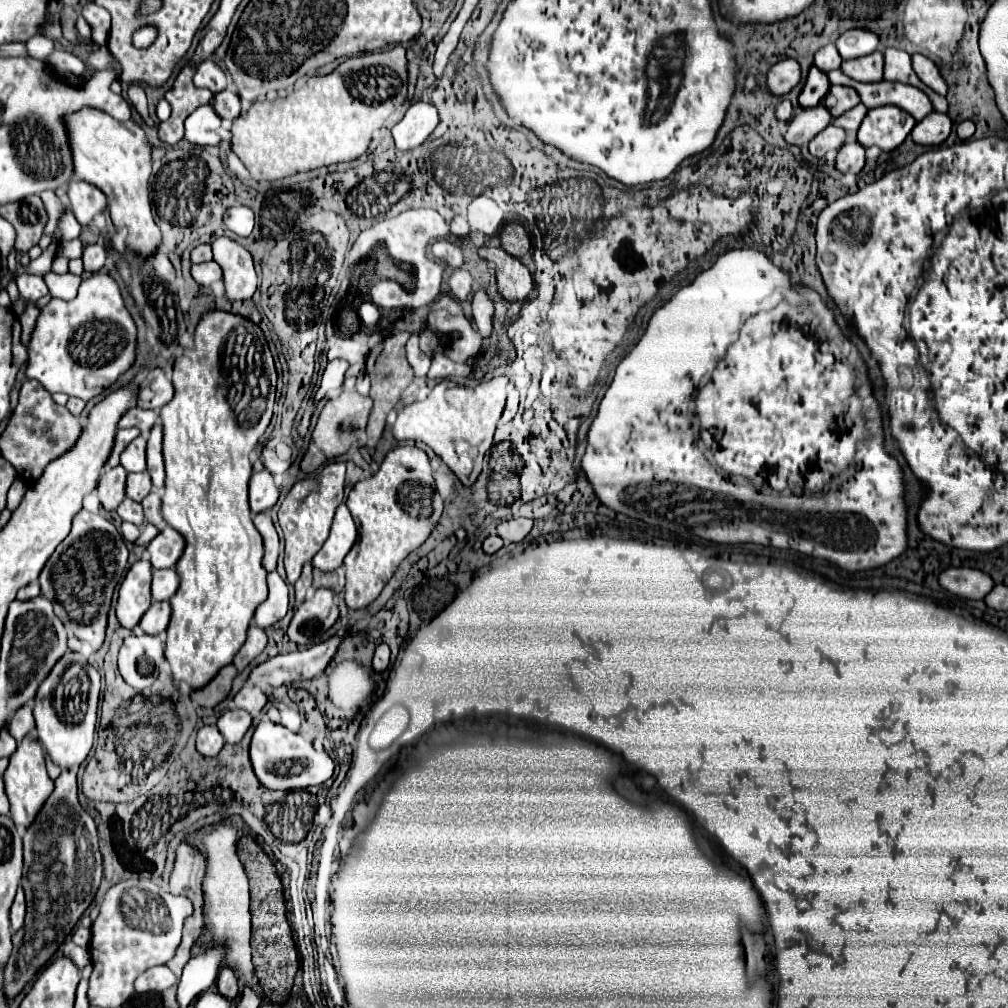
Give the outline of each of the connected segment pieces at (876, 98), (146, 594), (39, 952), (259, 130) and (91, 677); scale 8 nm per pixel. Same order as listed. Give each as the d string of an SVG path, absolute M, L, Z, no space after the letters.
M835 69L831 75L827 75L831 85L847 85L853 87L861 103L871 109L871 107L881 107L881 105L897 105L903 107L915 121L921 121L925 115L933 111L929 97L911 85L905 83L895 83L895 81L879 81L879 83L859 83L847 77L841 69Z
M147 559L137 561L119 589L117 599L117 619L123 627L133 629L139 623L139 617L151 605L151 563Z
M63 771L55 781L53 793L23 835L25 867L21 887L27 897L27 915L23 929L13 933L11 957L3 971L3 993L7 1003L11 1003L25 985L35 979L39 969L53 959L59 945L95 899L103 875L99 843L95 837L95 821L77 799L75 771Z
M335 69L329 75L311 77L299 91L293 91L285 99L253 103L249 111L241 113L233 121L231 143L233 143L233 151L249 169L255 181L279 181L295 173L305 173L333 163L359 159L367 151L373 131L383 125L383 121L393 113L393 109L395 109L395 97L389 101L383 101L381 105L367 105L351 97L343 75Z
M65 655L51 675L43 681L37 691L33 717L37 723L37 735L43 743L47 755L59 769L77 769L89 755L93 745L95 733L95 719L97 719L97 701L99 701L99 673L83 665L81 673L77 673L75 665L77 655Z

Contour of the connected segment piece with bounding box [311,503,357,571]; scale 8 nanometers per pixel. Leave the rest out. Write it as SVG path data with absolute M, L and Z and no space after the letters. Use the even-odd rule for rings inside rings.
M341 503L337 507L329 539L325 541L325 545L319 549L319 553L311 561L313 567L317 567L321 571L335 571L337 567L343 565L343 559L355 541L357 541L357 525L355 525L347 505Z

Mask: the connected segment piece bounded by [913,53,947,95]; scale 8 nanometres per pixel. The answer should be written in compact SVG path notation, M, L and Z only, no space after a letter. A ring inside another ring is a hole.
M919 53L913 55L913 69L915 69L917 77L919 77L925 85L929 85L929 87L931 87L933 91L937 91L939 95L947 95L947 83L943 81L943 77L941 77L937 65L935 65L929 57L919 55Z

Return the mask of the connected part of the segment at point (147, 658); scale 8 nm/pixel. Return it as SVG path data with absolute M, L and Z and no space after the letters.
M129 635L119 651L119 671L131 687L145 689L157 679L161 659L163 641L159 637Z

